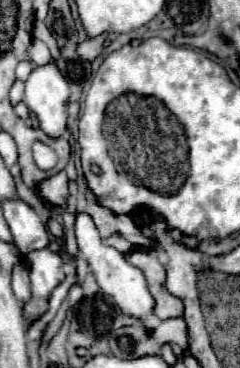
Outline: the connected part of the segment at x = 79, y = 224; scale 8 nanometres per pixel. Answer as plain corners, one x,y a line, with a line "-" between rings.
74,212
74,234
76,234
76,242
78,242
78,248
80,248
80,254
82,258
88,262
98,286
102,288
104,294
112,296
118,304
118,308
128,314
128,316
134,316
134,318
144,318
144,316
150,316
152,314
152,294
148,292
148,286
146,286
146,280
144,280
144,274
138,270
138,268
132,268
124,254
120,254
116,248
108,246
102,242
100,238
100,232
96,228
96,224
92,222
90,214
86,212

